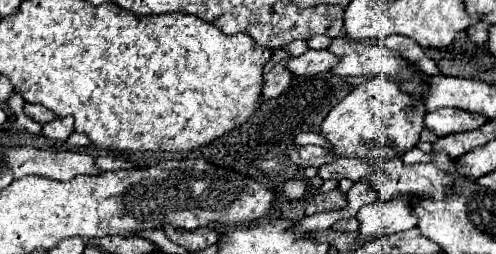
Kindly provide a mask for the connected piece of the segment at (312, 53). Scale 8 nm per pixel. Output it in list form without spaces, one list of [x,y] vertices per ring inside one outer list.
[[[306,50],[302,56],[290,58],[288,70],[296,76],[316,76],[320,72],[328,72],[338,64],[336,54],[324,50]]]

